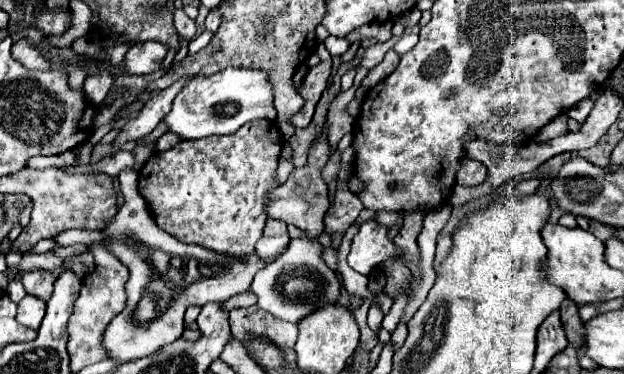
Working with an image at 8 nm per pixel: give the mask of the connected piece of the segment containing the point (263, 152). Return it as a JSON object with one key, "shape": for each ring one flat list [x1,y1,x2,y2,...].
{"shape":[[257,120,239,128,231,136,209,136,207,140,183,140,171,150,153,152,139,172,139,192,153,210,159,228,185,244,201,244,215,252,231,256,247,256,255,250,255,242,263,236,267,222,265,194,277,186,275,170,279,164,281,134,277,124]]}

